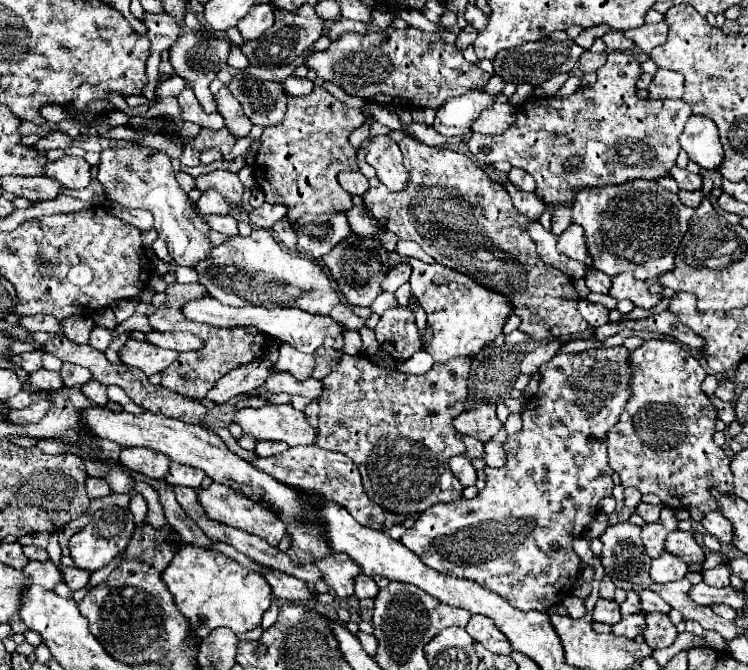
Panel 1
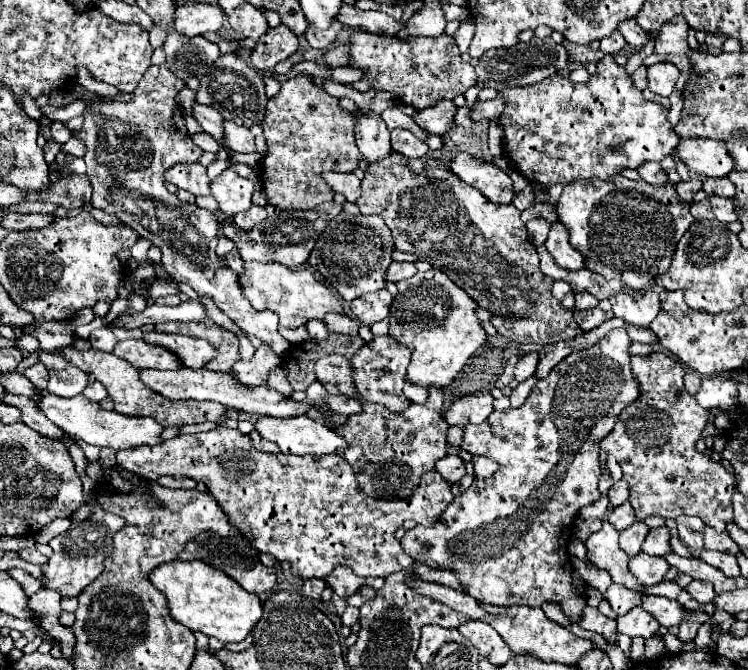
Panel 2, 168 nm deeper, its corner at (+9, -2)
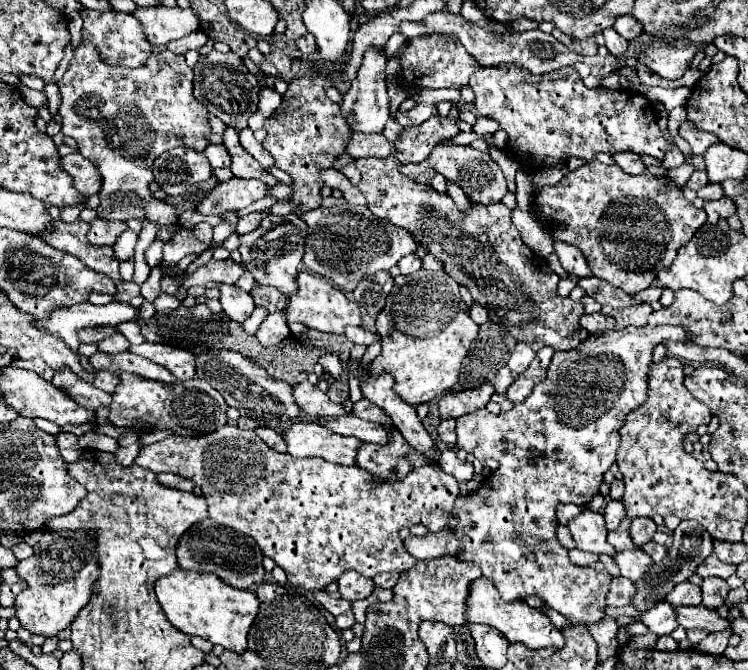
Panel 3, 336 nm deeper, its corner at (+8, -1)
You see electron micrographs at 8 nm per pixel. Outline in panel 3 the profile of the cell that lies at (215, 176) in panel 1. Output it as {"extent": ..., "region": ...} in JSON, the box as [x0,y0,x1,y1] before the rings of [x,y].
{"extent":[196,178,268,216],"region":[[[232,178],[228,182],[220,182],[212,194],[208,194],[200,206],[196,208],[204,216],[220,216],[226,210],[244,210],[252,202],[264,198],[268,194],[268,186],[256,180]]]}

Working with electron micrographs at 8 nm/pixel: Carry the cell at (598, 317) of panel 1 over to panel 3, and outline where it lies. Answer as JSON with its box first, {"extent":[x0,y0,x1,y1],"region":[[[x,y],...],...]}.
{"extent":[580,312,614,334],"region":[[[600,312],[596,314],[584,314],[580,318],[580,326],[584,330],[588,330],[588,334],[598,334],[598,332],[606,332],[614,328],[614,318],[612,316],[604,316]]]}

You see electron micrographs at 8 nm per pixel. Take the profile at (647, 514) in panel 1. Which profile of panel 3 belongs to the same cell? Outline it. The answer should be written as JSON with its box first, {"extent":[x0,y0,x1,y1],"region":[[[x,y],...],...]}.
{"extent":[604,500,624,530],"region":[[[610,500],[608,504],[606,504],[606,508],[604,508],[604,520],[606,520],[606,526],[608,526],[608,530],[616,530],[616,526],[620,524],[620,520],[624,518],[624,504],[622,502],[614,502],[614,500]]]}

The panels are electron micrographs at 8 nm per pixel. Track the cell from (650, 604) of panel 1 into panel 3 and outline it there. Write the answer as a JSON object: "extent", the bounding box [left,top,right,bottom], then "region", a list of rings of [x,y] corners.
{"extent":[676,604,732,632],"region":[[[702,604],[700,606],[678,606],[676,608],[676,618],[680,626],[688,628],[700,628],[706,632],[722,632],[722,630],[732,630],[730,620],[720,618],[716,610],[708,610]]]}

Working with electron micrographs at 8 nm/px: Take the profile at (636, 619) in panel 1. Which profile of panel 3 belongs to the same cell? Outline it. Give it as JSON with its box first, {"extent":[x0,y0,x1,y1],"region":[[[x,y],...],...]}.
{"extent":[642,602,680,636],"region":[[[658,602],[652,610],[642,614],[642,622],[650,628],[650,632],[664,636],[672,634],[680,624],[676,622],[674,606],[668,606],[668,602]]]}

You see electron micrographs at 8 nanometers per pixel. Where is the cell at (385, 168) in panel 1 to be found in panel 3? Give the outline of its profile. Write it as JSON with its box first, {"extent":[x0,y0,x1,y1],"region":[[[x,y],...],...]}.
{"extent":[342,48,390,134],"region":[[[368,48],[364,52],[362,58],[362,66],[356,74],[356,78],[352,80],[350,90],[344,94],[344,102],[342,102],[342,116],[344,120],[350,124],[352,130],[356,132],[364,132],[364,134],[380,134],[384,124],[390,120],[390,98],[386,94],[386,64],[388,64],[388,56],[384,48]]]}

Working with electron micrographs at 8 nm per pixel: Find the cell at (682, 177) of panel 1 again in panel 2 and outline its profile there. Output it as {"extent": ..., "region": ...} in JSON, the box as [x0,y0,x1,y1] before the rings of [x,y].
{"extent":[637,161,671,185],"region":[[[647,161],[647,163],[643,163],[637,171],[639,171],[641,179],[643,179],[643,181],[647,181],[647,183],[653,183],[653,185],[671,183],[671,181],[669,181],[669,177],[667,177],[667,173],[661,169],[661,165],[659,165],[659,163]]]}

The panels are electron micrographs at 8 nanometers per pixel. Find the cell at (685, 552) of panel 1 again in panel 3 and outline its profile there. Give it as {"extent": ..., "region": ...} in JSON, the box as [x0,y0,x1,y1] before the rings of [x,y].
{"extent":[630,518,656,546],"region":[[[634,518],[630,524],[630,538],[636,546],[650,542],[654,532],[656,532],[656,524],[652,522],[652,518]]]}

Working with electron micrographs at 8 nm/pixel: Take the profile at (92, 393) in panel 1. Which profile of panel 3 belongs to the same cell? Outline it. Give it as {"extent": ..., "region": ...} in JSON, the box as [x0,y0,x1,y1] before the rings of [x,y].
{"extent":[94,372,118,394],"region":[[[96,372],[96,380],[94,380],[94,386],[112,394],[114,388],[118,386],[118,374],[116,372]]]}

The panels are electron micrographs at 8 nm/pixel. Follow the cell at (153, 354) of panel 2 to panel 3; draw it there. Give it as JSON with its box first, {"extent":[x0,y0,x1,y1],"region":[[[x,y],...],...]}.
{"extent":[130,342,196,380],"region":[[[144,342],[140,346],[130,346],[130,352],[164,366],[166,370],[170,370],[170,374],[174,374],[176,380],[190,380],[196,374],[196,356],[190,350],[170,344]]]}

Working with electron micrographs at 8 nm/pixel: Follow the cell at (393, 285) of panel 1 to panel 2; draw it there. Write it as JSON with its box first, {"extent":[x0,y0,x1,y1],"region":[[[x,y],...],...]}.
{"extent":[385,263,417,281],"region":[[[391,263],[387,267],[387,275],[385,275],[385,281],[401,281],[401,279],[407,279],[407,277],[413,277],[417,273],[415,265],[413,263]]]}

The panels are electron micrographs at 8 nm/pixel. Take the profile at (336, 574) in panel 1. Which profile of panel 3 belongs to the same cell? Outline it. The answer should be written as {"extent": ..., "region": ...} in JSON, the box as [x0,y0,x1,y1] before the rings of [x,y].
{"extent":[338,570,374,602],"region":[[[348,570],[340,576],[338,586],[340,586],[340,596],[354,602],[354,600],[360,600],[360,598],[368,598],[372,594],[374,580],[364,578],[362,574],[356,574],[356,572]]]}

